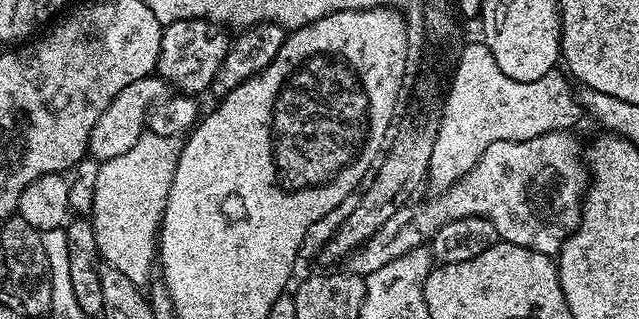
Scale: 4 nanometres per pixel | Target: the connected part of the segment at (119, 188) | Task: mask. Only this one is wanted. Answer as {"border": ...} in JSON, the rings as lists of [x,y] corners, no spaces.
{"border":[[[146,131],[124,155],[116,155],[116,159],[108,159],[97,166],[89,216],[96,231],[98,256],[109,268],[120,271],[120,275],[128,275],[136,286],[143,284],[142,253],[155,254],[160,245],[162,216],[179,152],[178,137],[161,137]]]}

